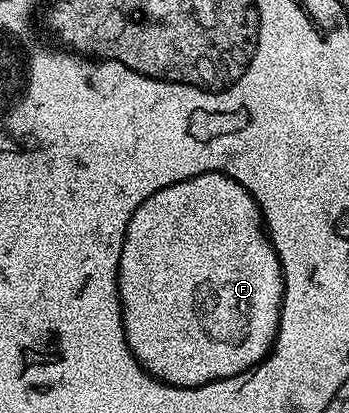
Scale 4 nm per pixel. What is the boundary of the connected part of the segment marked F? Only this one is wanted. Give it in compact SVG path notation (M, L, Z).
M206 171L177 181L165 189L157 189L157 193L141 201L125 229L119 262L119 303L123 306L123 328L129 349L144 371L163 383L171 383L175 387L200 387L218 379L241 375L256 367L267 358L279 331L279 314L283 308L283 270L267 228L263 226L263 214L260 213L255 198L236 179L230 179L220 171Z

